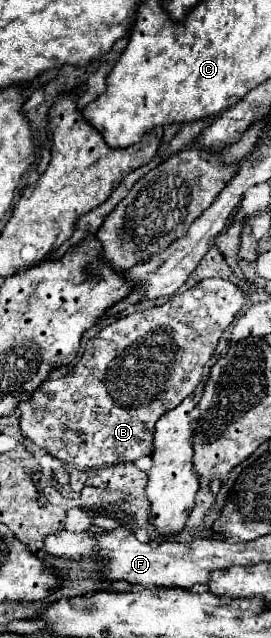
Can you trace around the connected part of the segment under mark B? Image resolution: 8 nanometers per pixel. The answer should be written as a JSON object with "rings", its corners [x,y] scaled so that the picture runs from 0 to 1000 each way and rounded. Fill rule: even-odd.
{"rings":[[[753,437],[708,453],[627,466],[605,478],[443,497],[317,538],[303,563],[251,588],[162,597],[148,610],[118,616],[118,622],[66,632],[59,650],[74,654],[81,682],[192,716],[288,735],[487,726],[531,713],[561,713],[576,660],[613,644],[664,635],[672,625],[731,607],[753,572],[775,566],[804,531],[856,509],[863,497],[900,484],[908,475],[915,459],[900,459],[856,440]]]}

